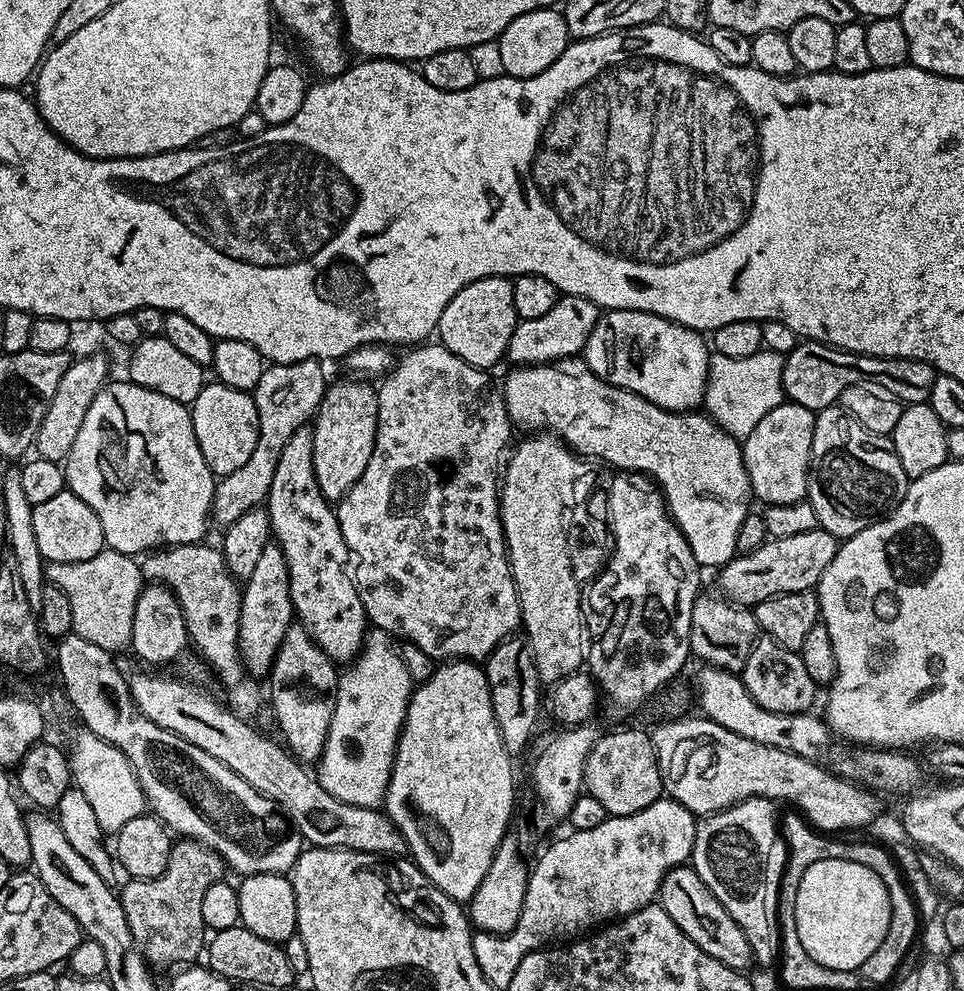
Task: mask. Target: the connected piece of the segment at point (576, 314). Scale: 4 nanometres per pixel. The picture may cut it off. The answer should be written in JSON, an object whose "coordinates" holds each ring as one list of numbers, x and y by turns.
{"coordinates":[[561,295,548,313,517,323,508,343,507,363,512,366,552,364,555,360,565,360,567,356,580,356,601,315,602,309,590,298]]}

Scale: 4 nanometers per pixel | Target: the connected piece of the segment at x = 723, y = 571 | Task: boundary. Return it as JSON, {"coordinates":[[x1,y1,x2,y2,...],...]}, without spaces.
{"coordinates":[[819,526,814,530,806,530,806,534,794,534,794,538,777,540,769,538,758,550,737,554,729,564,719,569,721,588,719,591,734,604,754,606,778,594,815,589,826,566,834,562,837,547,837,537,830,535,825,528]]}

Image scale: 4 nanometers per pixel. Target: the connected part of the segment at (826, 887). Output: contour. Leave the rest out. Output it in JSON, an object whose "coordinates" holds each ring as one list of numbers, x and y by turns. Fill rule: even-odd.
{"coordinates":[[830,858,814,862,802,874,794,907,799,941,811,958,830,970,860,969,862,962,882,946,891,917,890,894,882,878,862,862]]}

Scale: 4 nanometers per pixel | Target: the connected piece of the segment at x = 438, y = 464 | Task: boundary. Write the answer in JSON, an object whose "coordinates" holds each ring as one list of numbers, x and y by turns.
{"coordinates":[[424,342,419,346,409,347,405,352,408,353,401,360,399,357,398,363,379,381,376,388,378,426,374,454,370,454,370,462,366,462,366,470,362,470,362,478,358,478,358,482,354,482,352,489,335,505,338,526,342,530,342,538,346,538,346,546,354,561,354,579,358,598,362,598,364,613,368,615,372,628,380,628,393,638,401,636,401,641,418,647,435,662,450,660,484,662,487,661,489,654,503,640,513,635,522,624,520,599,516,593,516,583,508,561,508,544,504,541,504,531,500,521,502,480,498,475,502,468,502,461,510,448,508,439,511,438,512,432,514,433,514,425,504,405,503,391,497,385,496,388,492,385,492,380,488,377,491,375,485,369,470,366,470,362,462,362,458,354,454,354,439,342]]}

